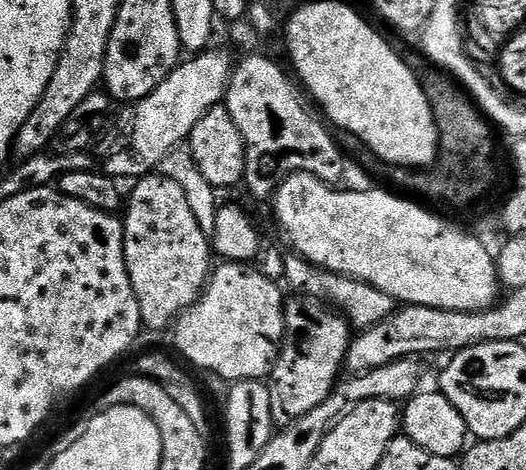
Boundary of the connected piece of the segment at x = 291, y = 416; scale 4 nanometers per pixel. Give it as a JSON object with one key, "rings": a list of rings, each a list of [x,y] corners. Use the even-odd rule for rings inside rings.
{"rings":[[[294,296],[291,302],[289,299],[285,303],[283,314],[286,330],[282,333],[282,344],[268,375],[272,420],[278,428],[296,424],[296,420],[308,416],[312,408],[328,400],[340,381],[352,341],[350,323],[319,298]]]}

